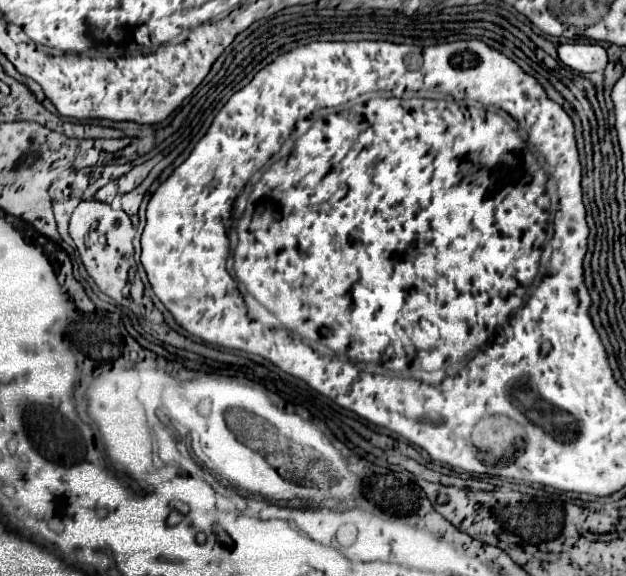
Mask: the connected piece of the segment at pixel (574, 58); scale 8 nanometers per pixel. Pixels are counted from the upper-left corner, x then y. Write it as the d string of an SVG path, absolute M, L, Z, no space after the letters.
M566 43L558 47L558 55L568 67L582 73L604 71L608 65L606 49L596 43Z

